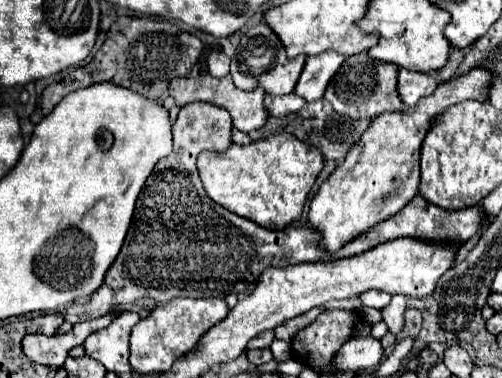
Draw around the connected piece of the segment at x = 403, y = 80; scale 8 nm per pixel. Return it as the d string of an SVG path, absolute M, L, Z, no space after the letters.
M408 70L398 72L398 94L406 106L414 106L420 98L430 96L436 90L436 86L438 82L434 80L432 74L408 72Z

